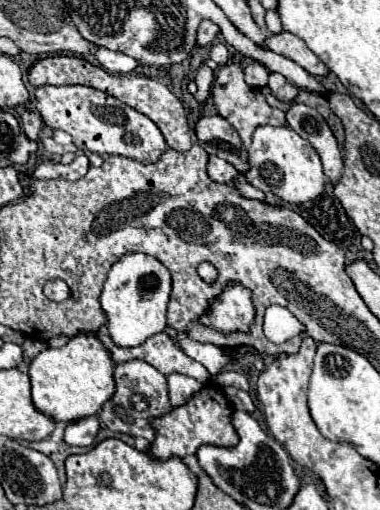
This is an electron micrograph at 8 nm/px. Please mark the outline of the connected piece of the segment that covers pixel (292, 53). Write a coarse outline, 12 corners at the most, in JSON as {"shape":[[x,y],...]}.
{"shape":[[272,35],[266,47],[304,67],[310,75],[326,77],[328,67],[288,35]]}

